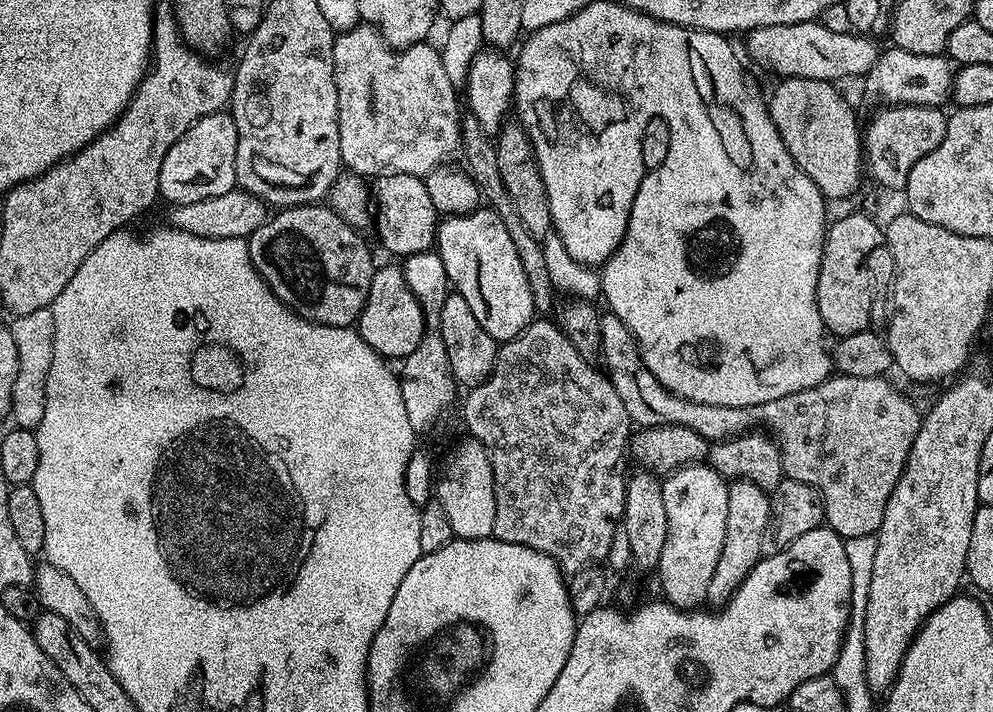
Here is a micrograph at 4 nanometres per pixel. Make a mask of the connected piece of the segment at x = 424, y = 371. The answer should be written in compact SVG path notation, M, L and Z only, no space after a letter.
M435 250L405 257L402 267L407 285L422 306L424 330L417 349L413 354L406 356L401 363L402 370L400 369L398 379L410 426L416 433L424 434L453 404L458 391L458 385L450 370L441 330L442 307L450 291L450 281L446 274L446 266L443 265L439 252Z

